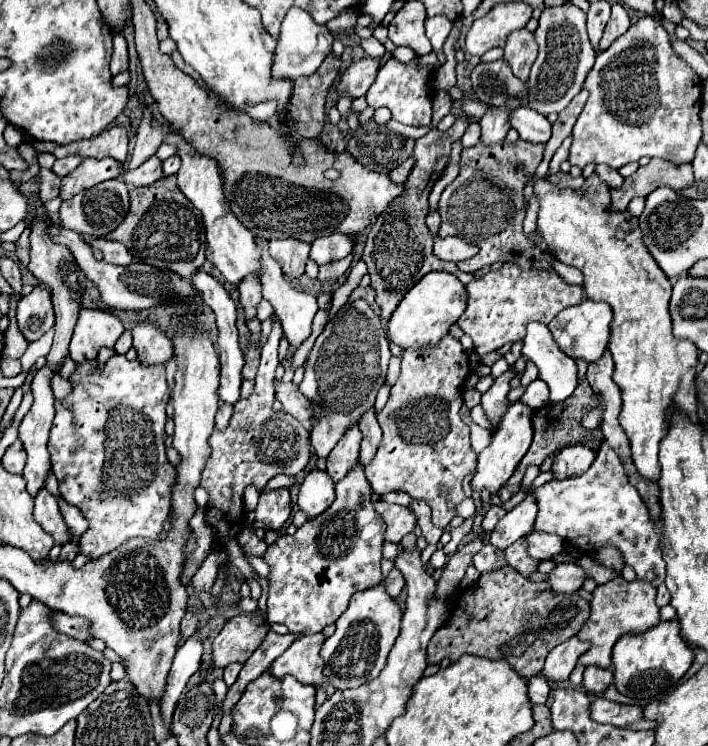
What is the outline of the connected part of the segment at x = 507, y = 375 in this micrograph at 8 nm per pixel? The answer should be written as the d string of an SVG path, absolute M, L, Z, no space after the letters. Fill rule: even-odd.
M509 367L501 377L497 377L495 385L493 385L487 393L483 393L483 397L481 397L481 405L483 405L483 409L485 409L485 415L487 415L489 421L491 421L493 429L497 427L501 415L503 415L503 413L507 411L507 407L509 407L509 403L507 403L507 393L509 393L509 381L511 381L513 377L515 377L515 371Z

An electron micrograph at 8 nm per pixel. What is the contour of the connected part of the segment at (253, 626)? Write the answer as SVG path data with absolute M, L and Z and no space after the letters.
M239 613L225 623L221 633L213 639L215 667L227 667L233 661L247 661L261 645L269 631L265 613Z

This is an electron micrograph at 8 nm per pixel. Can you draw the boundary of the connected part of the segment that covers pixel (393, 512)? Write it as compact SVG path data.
M377 501L373 507L387 527L385 529L385 541L399 543L407 533L411 533L415 529L417 517L407 507L391 505L391 503L385 503L385 501Z

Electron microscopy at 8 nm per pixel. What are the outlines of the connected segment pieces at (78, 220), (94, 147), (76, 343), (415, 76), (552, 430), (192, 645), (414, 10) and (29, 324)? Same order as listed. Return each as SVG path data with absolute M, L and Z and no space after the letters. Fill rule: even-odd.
M111 179L111 181L103 181L87 191L77 193L73 199L63 201L61 209L59 209L59 219L61 225L67 229L73 229L81 235L91 235L91 237L105 237L109 235L127 215L129 211L129 193L127 193L127 185L121 179Z
M111 127L105 129L99 137L93 137L91 141L75 141L75 145L55 145L55 143L39 143L35 141L33 147L37 149L37 153L53 153L55 157L65 157L65 155L81 155L81 157L95 157L95 159L103 159L103 157L113 157L117 161L125 161L127 157L127 131L125 127Z
M81 309L69 355L75 363L85 359L95 359L101 347L113 347L115 341L125 331L117 315L101 309Z
M417 57L409 63L399 63L397 59L389 59L377 73L375 83L367 91L367 103L369 107L389 107L393 113L393 119L397 119L403 125L429 125L431 123L431 97L433 91L433 75L429 69L421 67Z
M579 379L579 385L577 385L575 393L573 393L569 399L565 399L563 403L549 403L549 405L545 405L545 407L541 407L541 409L535 411L535 415L533 415L533 425L535 425L533 443L531 443L527 455L523 457L523 461L519 463L519 467L515 469L515 473L509 477L509 481L499 490L498 496L503 503L511 499L511 497L519 491L521 479L523 479L525 469L527 469L529 465L541 465L545 457L549 457L555 449L559 449L559 447L563 447L563 445L569 445L569 443L585 443L583 437L587 435L587 431L579 425L579 417L583 415L583 407L585 407L585 405L589 407L591 391L593 391L593 389L589 387L587 379Z
M197 637L187 639L177 649L173 667L171 667L169 677L167 677L167 687L165 687L165 693L161 697L161 719L163 719L163 723L165 723L167 729L171 727L171 717L173 717L177 699L183 693L185 683L199 669L201 653L203 653L203 647L201 647L201 639L197 639Z
M405 1L403 9L389 23L389 39L397 47L411 47L417 55L431 53L431 43L425 35L425 7L419 1Z
M39 285L19 301L17 323L27 341L37 341L47 329L53 327L55 315L51 305L51 293L47 287Z

